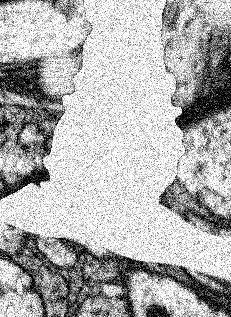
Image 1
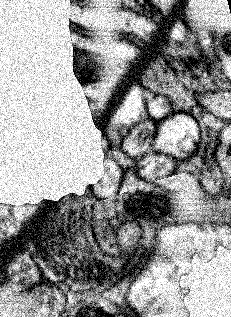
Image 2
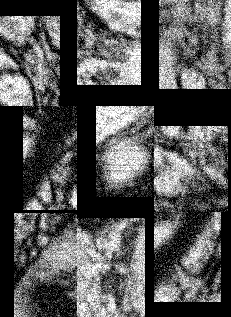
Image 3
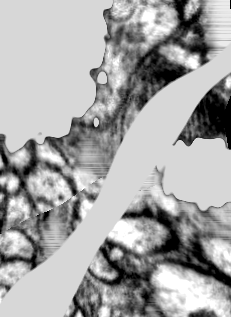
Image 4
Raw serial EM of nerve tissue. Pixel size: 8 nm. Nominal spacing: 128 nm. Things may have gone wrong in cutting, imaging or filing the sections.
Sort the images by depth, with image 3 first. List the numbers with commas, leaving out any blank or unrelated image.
3, 1, 4, 2

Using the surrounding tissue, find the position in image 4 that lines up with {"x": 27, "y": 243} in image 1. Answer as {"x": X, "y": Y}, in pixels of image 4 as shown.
{"x": 48, "y": 222}

